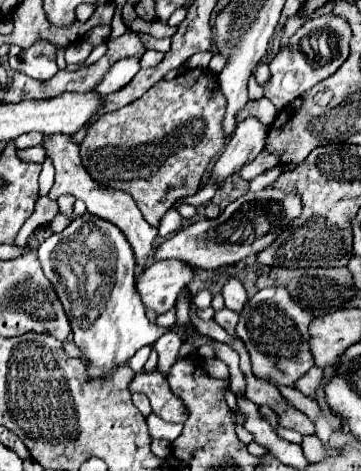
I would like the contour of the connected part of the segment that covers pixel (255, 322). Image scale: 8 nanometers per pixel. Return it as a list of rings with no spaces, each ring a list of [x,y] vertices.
[[[285,287],[261,289],[245,303],[235,333],[251,355],[253,373],[257,379],[293,387],[293,383],[313,367],[313,355],[309,353],[311,319],[313,315],[295,303]]]

